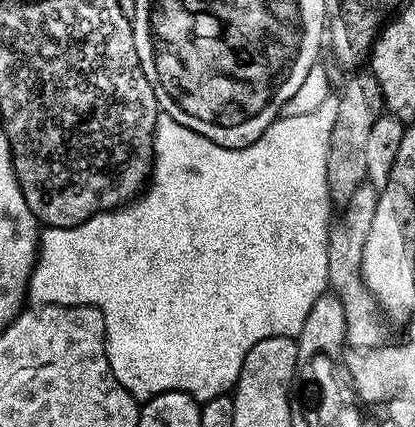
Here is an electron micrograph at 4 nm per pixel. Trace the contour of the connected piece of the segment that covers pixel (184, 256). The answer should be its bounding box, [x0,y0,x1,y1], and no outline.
[27,97,338,405]

